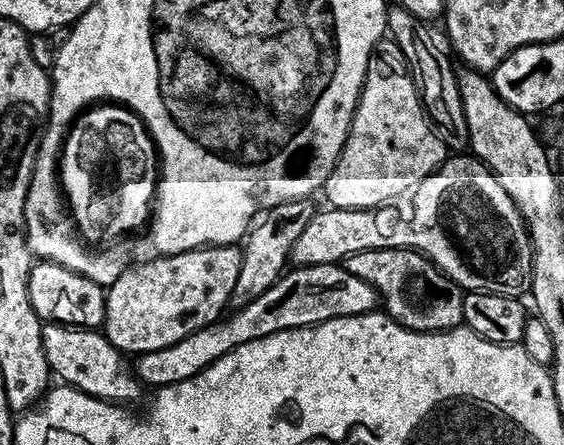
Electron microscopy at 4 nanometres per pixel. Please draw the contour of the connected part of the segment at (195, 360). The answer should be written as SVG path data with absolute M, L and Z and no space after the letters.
M343 264L292 267L273 285L266 287L266 291L258 295L258 299L250 299L246 307L235 310L231 314L233 317L225 316L219 321L214 321L170 347L139 354L134 361L134 372L144 387L178 383L197 377L203 369L213 365L222 355L242 347L242 343L262 339L278 331L301 329L330 319L370 313L377 308L377 305L378 298L374 287L358 279L358 275L350 275L350 271L346 271Z

